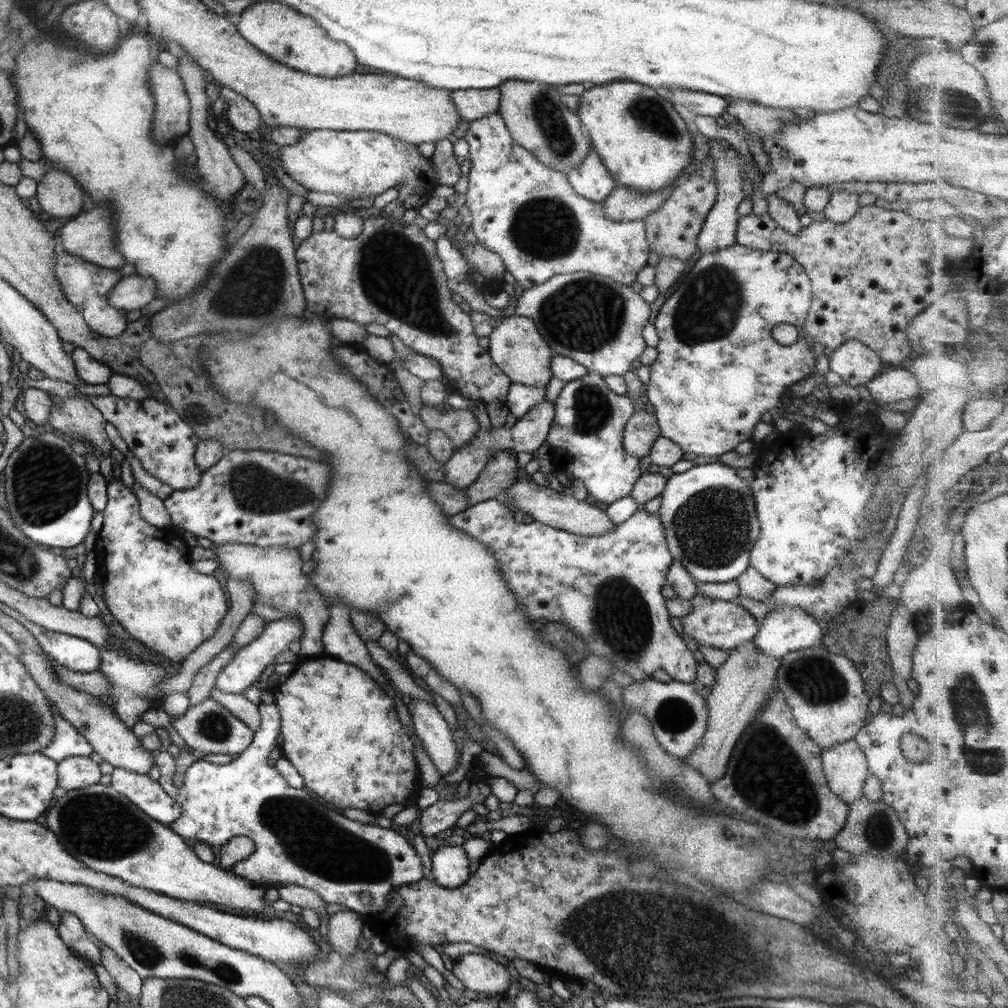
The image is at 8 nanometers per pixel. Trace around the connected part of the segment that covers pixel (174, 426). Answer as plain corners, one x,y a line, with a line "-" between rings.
86,395
89,400
102,414
103,417
116,427
122,440
126,442
128,450
140,460
140,464
148,474
163,482
164,485
172,486
174,490
193,490
200,484
200,477
203,472
196,466
194,453
196,445
201,441
198,435
188,426
188,423
170,405
159,403
151,399
130,400
128,398
118,398
112,395

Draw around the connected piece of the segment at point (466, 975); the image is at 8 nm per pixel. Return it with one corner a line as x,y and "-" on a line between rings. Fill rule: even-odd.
478,953
460,955
454,960
452,974
464,986
475,993
488,993
498,996
510,988
513,978
504,965

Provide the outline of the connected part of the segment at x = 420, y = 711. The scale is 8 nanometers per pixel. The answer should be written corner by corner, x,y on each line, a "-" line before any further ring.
412,699
407,704
413,725
415,726
415,734
422,740
428,756
436,768
443,776
453,772
458,768
458,753
456,743
452,741
452,729
448,725
446,718
440,713
440,705
432,704
422,699

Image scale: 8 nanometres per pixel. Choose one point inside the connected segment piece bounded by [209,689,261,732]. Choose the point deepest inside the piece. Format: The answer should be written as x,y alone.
237,704

